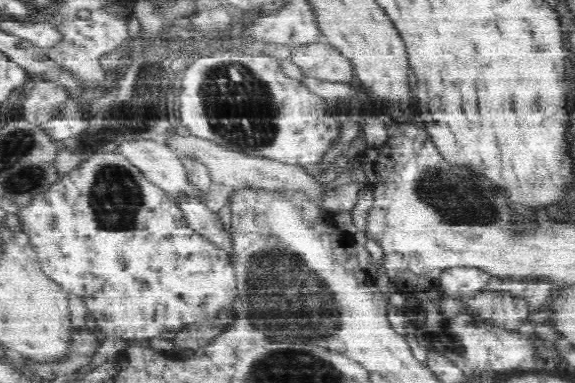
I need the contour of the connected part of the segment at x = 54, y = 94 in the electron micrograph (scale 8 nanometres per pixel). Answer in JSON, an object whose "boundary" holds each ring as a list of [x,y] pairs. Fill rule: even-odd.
{"boundary":[[[34,79],[33,88],[27,91],[23,116],[27,121],[42,124],[58,117],[60,104],[67,100],[65,90],[52,84]]]}

